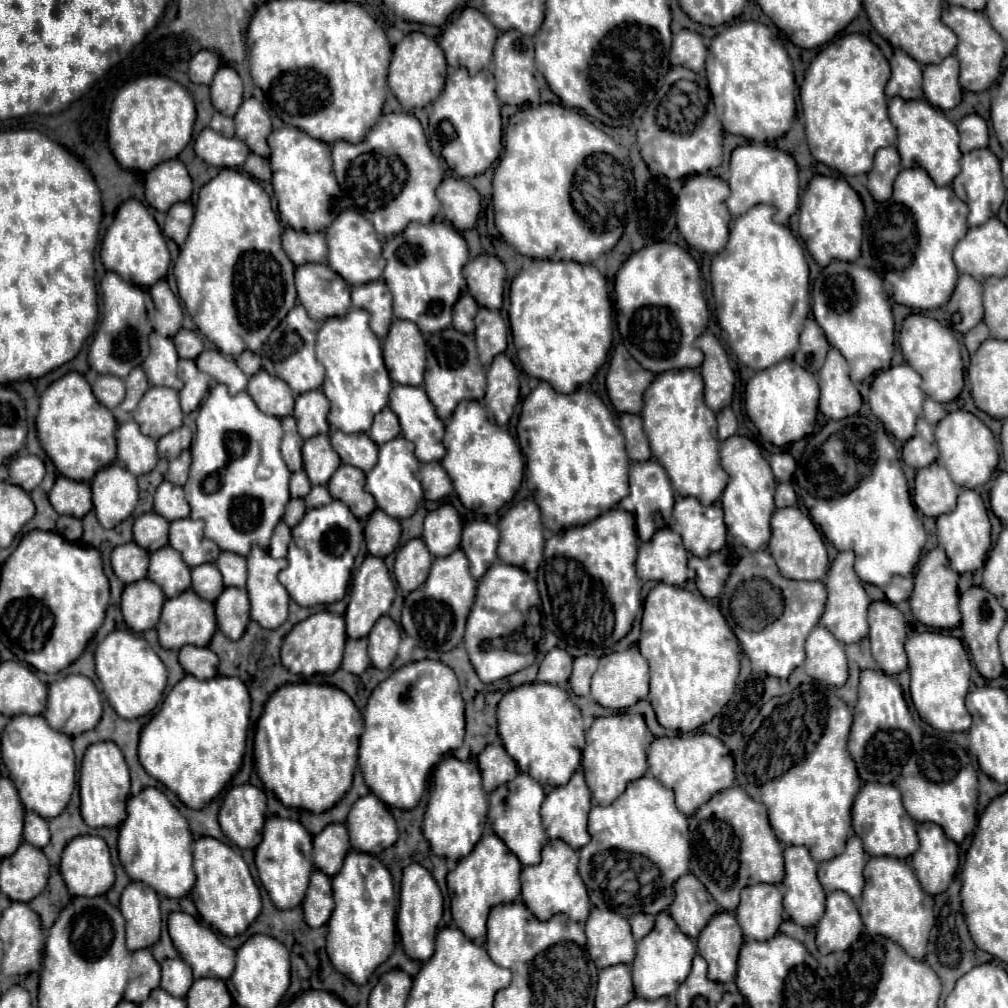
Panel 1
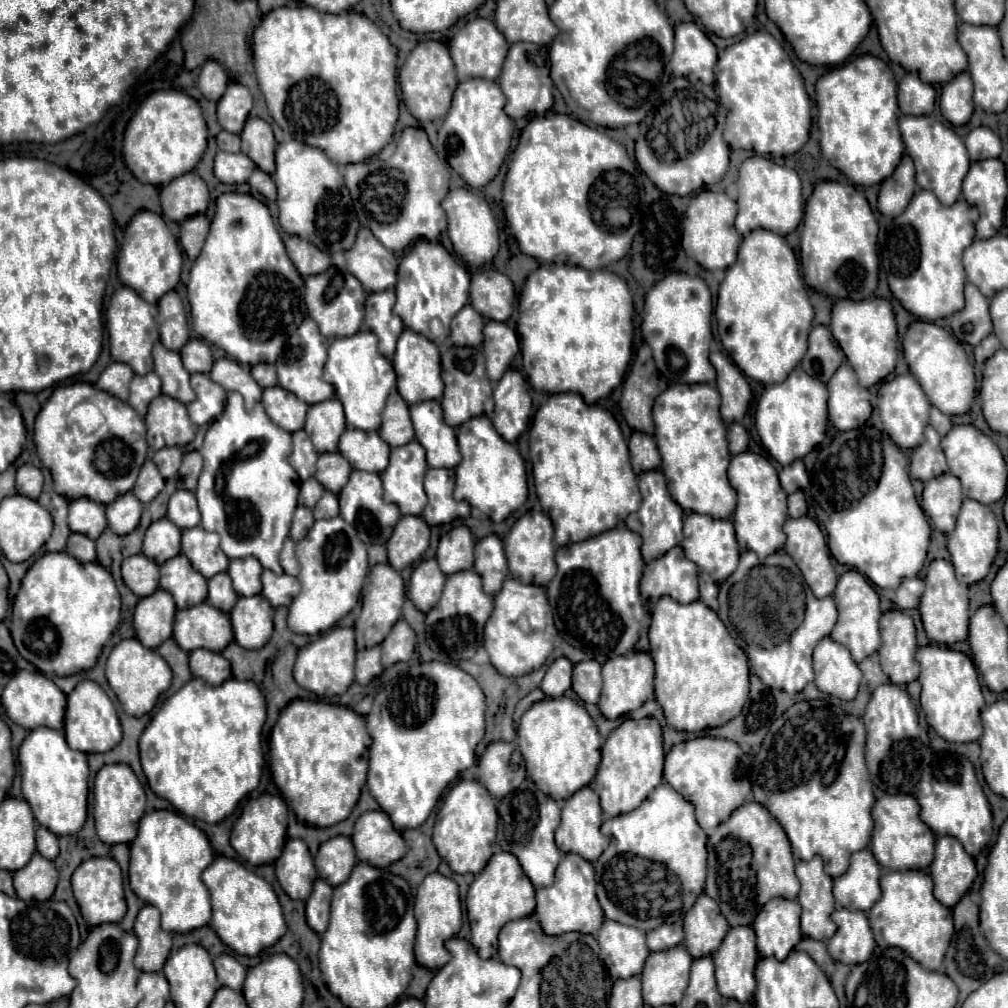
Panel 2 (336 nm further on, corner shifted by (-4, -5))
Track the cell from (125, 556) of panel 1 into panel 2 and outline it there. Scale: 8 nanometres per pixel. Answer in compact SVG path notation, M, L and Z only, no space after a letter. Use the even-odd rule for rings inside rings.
M142 553L122 561L122 577L138 597L148 597L158 589L158 565Z

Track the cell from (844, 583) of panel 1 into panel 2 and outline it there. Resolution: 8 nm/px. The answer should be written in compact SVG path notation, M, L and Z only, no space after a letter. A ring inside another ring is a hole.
M846 571L836 585L834 591L834 601L838 605L838 623L834 627L834 631L830 633L830 637L834 641L838 641L840 645L846 645L846 649L850 649L850 655L854 657L854 661L862 661L868 655L876 653L880 649L880 631L878 631L878 621L880 621L880 599L878 593L874 591L874 587L858 573L858 571Z

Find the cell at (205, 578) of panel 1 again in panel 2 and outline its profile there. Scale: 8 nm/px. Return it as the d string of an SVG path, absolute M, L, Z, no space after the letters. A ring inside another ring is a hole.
M218 573L212 579L208 579L208 599L206 601L214 605L216 609L222 609L224 613L230 613L230 609L238 601L238 593L234 593L228 573Z

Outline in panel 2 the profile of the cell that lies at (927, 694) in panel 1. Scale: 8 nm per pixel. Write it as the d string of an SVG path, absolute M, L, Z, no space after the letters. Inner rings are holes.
M926 645L920 647L916 653L916 661L920 665L920 677L922 683L922 695L920 703L926 713L926 721L930 727L946 741L950 743L970 743L978 741L982 735L982 721L980 721L980 709L984 705L984 697L978 683L978 673L970 661L960 651L952 651L948 647L938 645Z

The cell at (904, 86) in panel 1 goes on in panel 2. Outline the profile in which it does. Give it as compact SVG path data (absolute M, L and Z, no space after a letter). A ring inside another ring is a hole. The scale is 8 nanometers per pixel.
M906 73L898 83L898 105L904 115L930 115L934 111L936 91L930 83L922 83L916 73Z

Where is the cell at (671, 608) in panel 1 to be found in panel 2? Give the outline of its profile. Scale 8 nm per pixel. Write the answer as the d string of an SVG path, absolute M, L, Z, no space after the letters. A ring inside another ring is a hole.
M662 597L652 613L652 625L648 635L650 635L650 655L656 665L656 677L654 677L656 701L660 703L666 723L670 727L674 727L676 731L696 733L708 727L724 725L742 711L748 699L748 657L734 643L726 625L708 605L704 605L702 601L682 605L670 597Z

